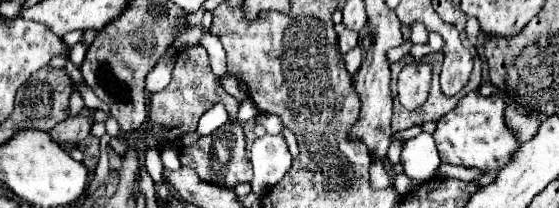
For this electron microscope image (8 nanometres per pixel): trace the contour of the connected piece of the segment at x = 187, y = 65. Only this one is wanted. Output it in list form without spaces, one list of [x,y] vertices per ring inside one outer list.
[[[200,44],[186,48],[184,52],[178,54],[178,60],[176,60],[176,66],[172,72],[172,82],[162,92],[152,94],[152,98],[150,98],[148,128],[144,132],[146,144],[152,148],[164,148],[164,144],[172,142],[174,138],[184,136],[186,132],[194,132],[200,116],[204,112],[208,112],[216,102],[222,102],[226,106],[228,118],[236,120],[240,102],[236,98],[232,98],[230,94],[226,94],[224,90],[220,90],[220,84],[210,70],[210,60],[208,60],[206,50]]]

